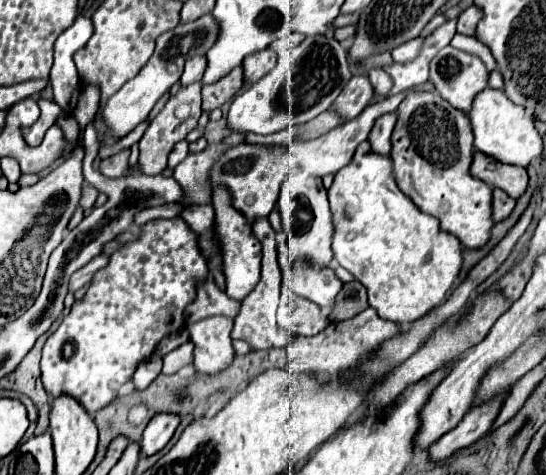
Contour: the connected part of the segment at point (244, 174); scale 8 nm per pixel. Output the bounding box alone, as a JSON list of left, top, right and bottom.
[211,144,291,222]

